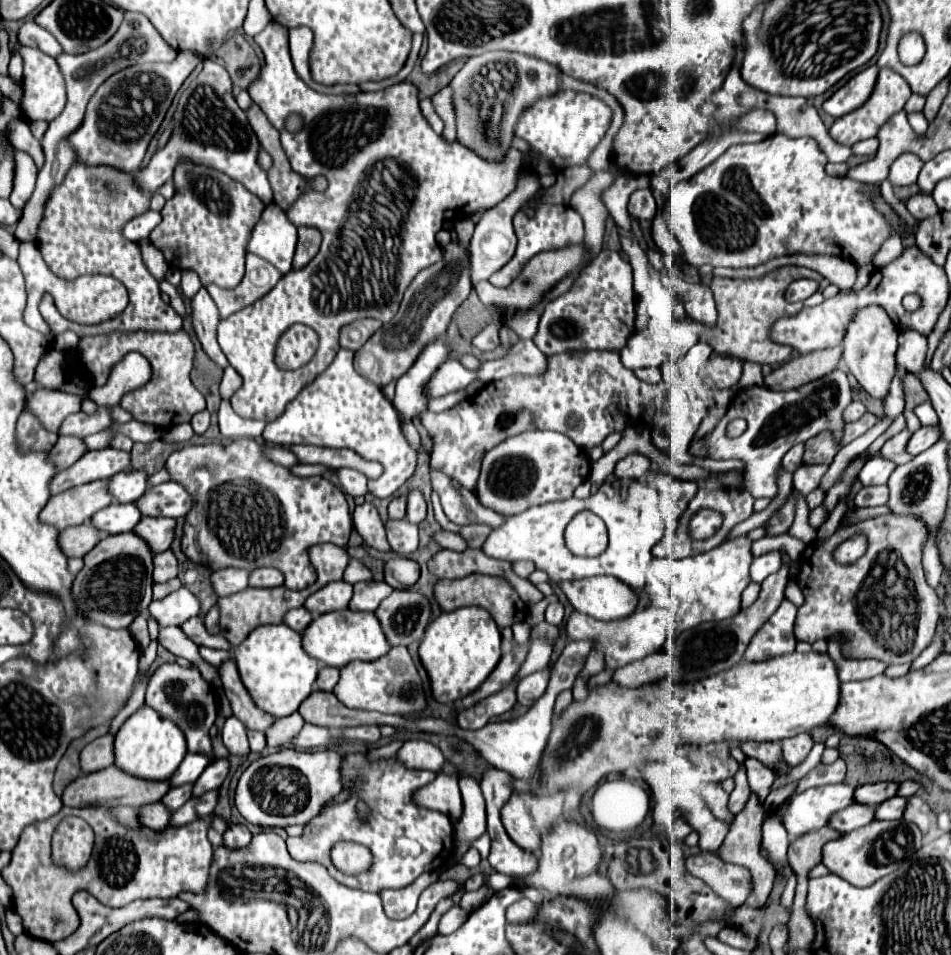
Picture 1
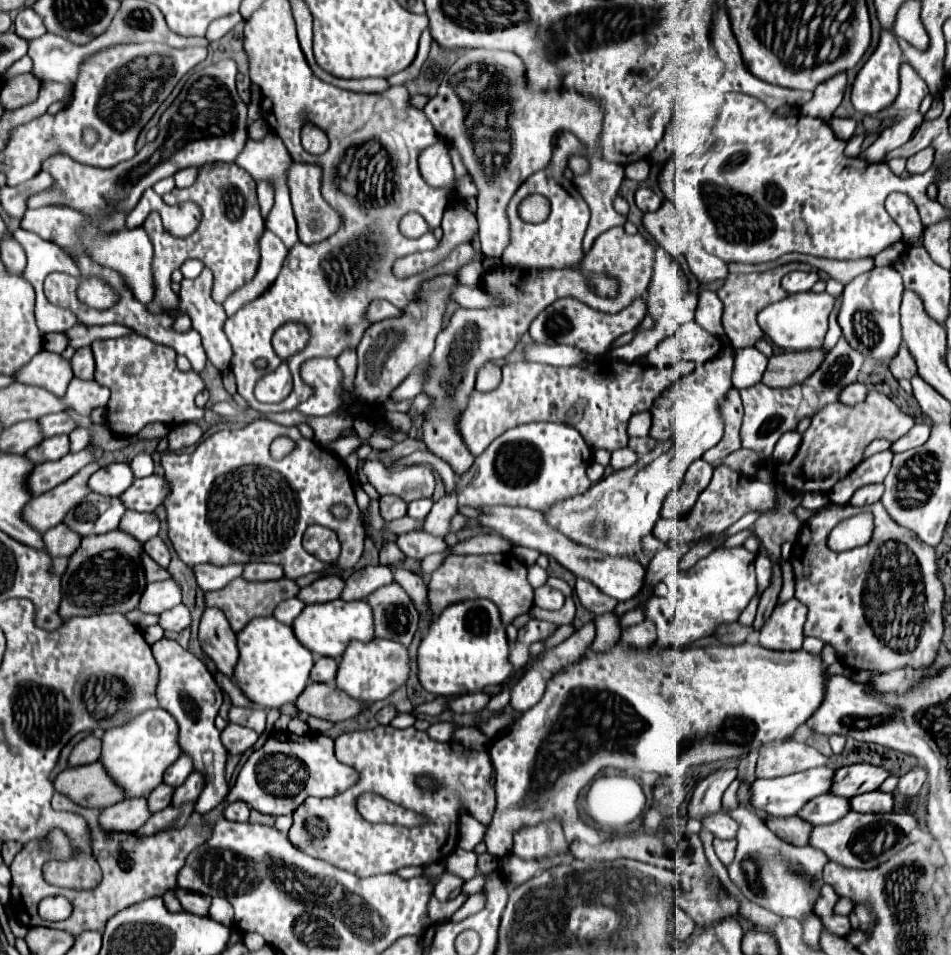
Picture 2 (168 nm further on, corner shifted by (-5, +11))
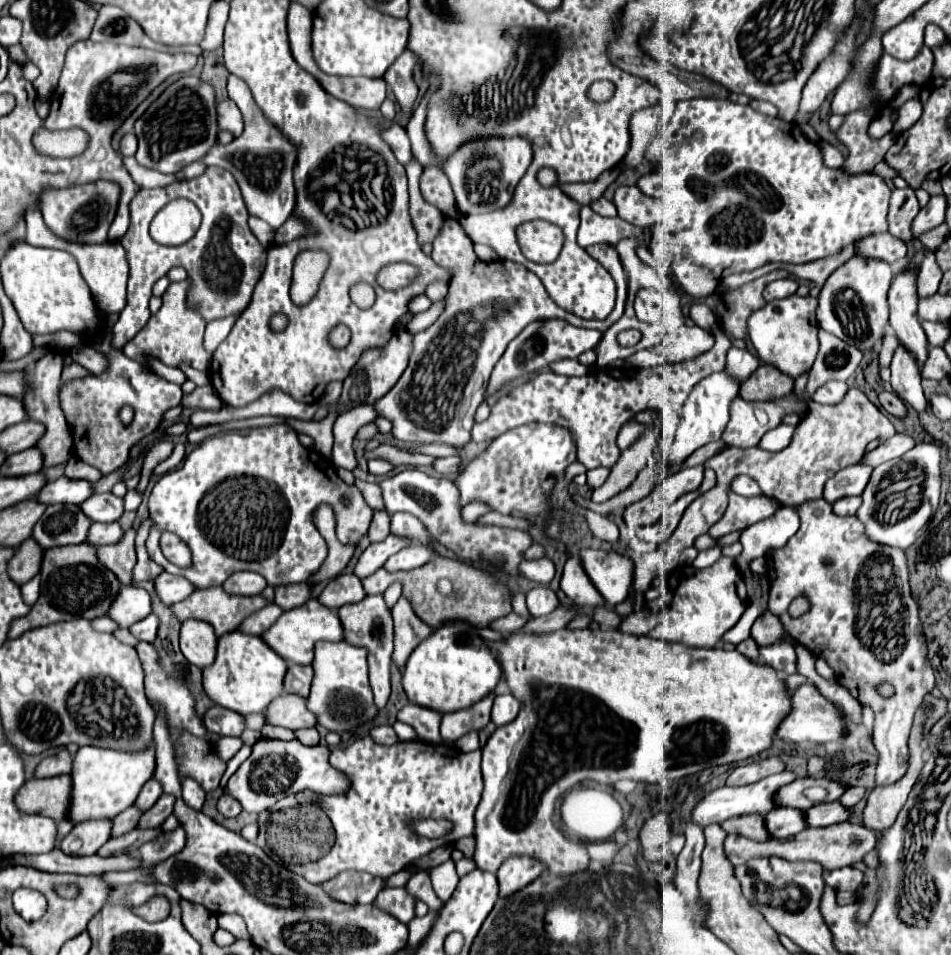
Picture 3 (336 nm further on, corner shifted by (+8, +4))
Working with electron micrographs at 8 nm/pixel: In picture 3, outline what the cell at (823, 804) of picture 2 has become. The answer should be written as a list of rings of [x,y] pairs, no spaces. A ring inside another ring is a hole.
[[[777,807],[777,811],[765,815],[765,825],[769,827],[769,833],[775,839],[793,837],[799,831],[805,831],[809,827],[805,811],[793,807]]]

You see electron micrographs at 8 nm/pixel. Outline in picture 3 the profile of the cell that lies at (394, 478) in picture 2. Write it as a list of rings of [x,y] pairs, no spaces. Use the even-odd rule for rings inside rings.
[[[407,469],[381,481],[381,493],[383,493],[385,511],[389,515],[397,511],[407,511],[415,515],[441,545],[455,551],[459,557],[465,557],[465,559],[485,557],[489,561],[493,559],[493,555],[501,555],[505,557],[505,565],[501,571],[509,575],[519,575],[517,563],[521,561],[521,553],[531,545],[531,537],[519,529],[479,527],[475,523],[465,525],[461,521],[461,507],[457,507],[457,489],[453,487],[451,479],[435,479],[417,469]]]

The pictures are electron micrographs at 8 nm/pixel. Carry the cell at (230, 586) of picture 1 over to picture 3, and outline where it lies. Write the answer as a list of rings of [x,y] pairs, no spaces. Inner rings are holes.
[[[163,571],[155,579],[155,589],[165,603],[173,605],[173,603],[179,603],[179,601],[187,599],[195,591],[195,585],[189,583],[185,577],[177,577],[177,575],[171,575],[171,573]]]

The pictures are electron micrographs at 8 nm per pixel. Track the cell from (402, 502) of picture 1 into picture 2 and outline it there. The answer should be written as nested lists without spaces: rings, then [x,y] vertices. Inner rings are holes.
[[[382,496],[380,498],[380,514],[386,522],[406,516],[406,508],[408,508],[408,504],[396,496]]]

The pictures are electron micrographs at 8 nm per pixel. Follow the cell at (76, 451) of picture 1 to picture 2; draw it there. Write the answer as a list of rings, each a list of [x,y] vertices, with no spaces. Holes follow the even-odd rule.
[[[60,434],[54,438],[46,438],[42,440],[42,444],[30,448],[26,452],[26,458],[30,458],[30,462],[34,464],[42,464],[48,460],[60,460],[64,454],[68,454],[68,450],[70,450],[70,440],[68,436]]]

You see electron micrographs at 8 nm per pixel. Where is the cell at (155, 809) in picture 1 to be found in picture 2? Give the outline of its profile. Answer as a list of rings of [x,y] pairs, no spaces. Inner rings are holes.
[[[126,798],[110,808],[104,808],[98,816],[98,824],[108,832],[136,832],[150,818],[146,798]]]

